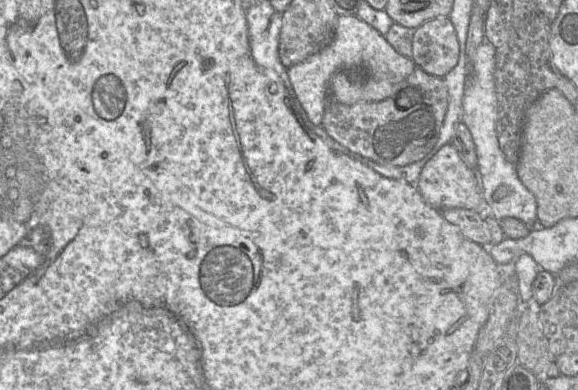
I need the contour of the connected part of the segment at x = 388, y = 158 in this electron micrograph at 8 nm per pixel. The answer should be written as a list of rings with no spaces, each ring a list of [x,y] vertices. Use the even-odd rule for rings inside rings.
[[[416,66],[414,71],[399,84],[399,91],[382,101],[359,102],[346,105],[338,102],[330,93],[325,102],[325,111],[320,126],[335,142],[363,157],[381,165],[405,166],[424,158],[436,144],[448,107],[448,90],[441,77],[435,77]],[[414,87],[422,93],[422,101],[409,108],[397,106],[397,99],[403,89]]]

